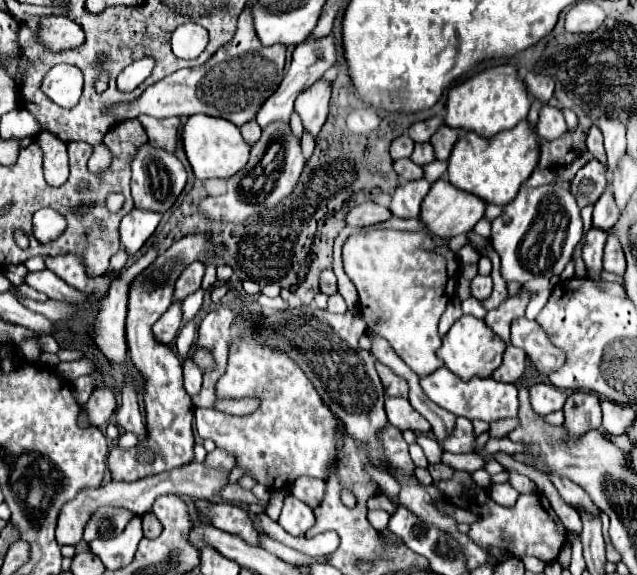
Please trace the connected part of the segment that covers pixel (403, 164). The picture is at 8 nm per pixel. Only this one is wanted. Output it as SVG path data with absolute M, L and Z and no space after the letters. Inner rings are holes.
M402 158L394 162L394 170L402 180L418 180L424 176L422 168L418 164L414 164L410 158Z

